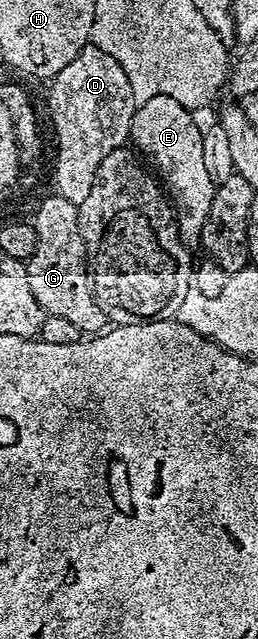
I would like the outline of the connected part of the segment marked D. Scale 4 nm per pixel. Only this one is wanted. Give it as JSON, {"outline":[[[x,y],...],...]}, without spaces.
{"outline":[[[95,46],[83,48],[78,54],[78,58],[74,58],[74,62],[70,62],[57,76],[52,77],[50,87],[52,89],[48,92],[48,112],[52,115],[52,128],[56,131],[56,165],[52,168],[52,180],[56,183],[54,192],[55,195],[66,198],[66,202],[74,202],[79,205],[86,202],[86,197],[90,195],[90,186],[94,186],[94,178],[98,174],[98,166],[102,166],[102,158],[106,158],[106,154],[125,147],[129,143],[132,134],[132,115],[136,112],[138,101],[132,96],[130,78],[126,78],[126,70],[122,70],[122,66],[118,66],[118,62],[114,62],[114,58],[110,58],[110,54],[106,54]]]}

